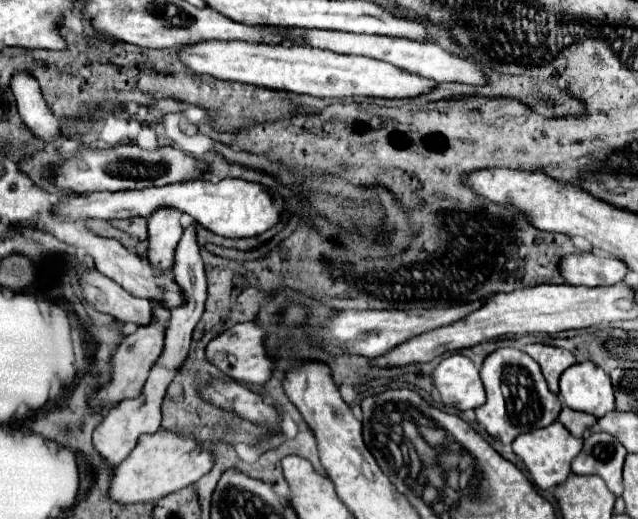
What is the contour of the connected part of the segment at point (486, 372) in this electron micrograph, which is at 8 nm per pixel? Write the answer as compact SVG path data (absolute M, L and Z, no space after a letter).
M503 347L487 355L481 367L481 379L487 391L487 401L475 409L477 421L487 429L491 437L511 445L517 435L543 429L557 421L561 411L561 399L549 391L541 367L523 351Z

